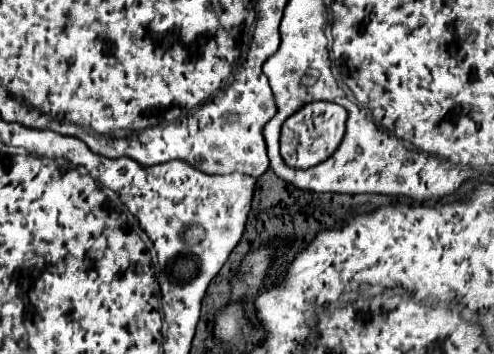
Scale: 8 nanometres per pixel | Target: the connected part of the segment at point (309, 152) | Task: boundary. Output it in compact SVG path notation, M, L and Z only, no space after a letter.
M319 101L301 107L295 115L291 115L283 123L281 153L285 153L285 163L295 169L309 169L331 157L343 139L345 121L347 121L347 111L335 103Z

